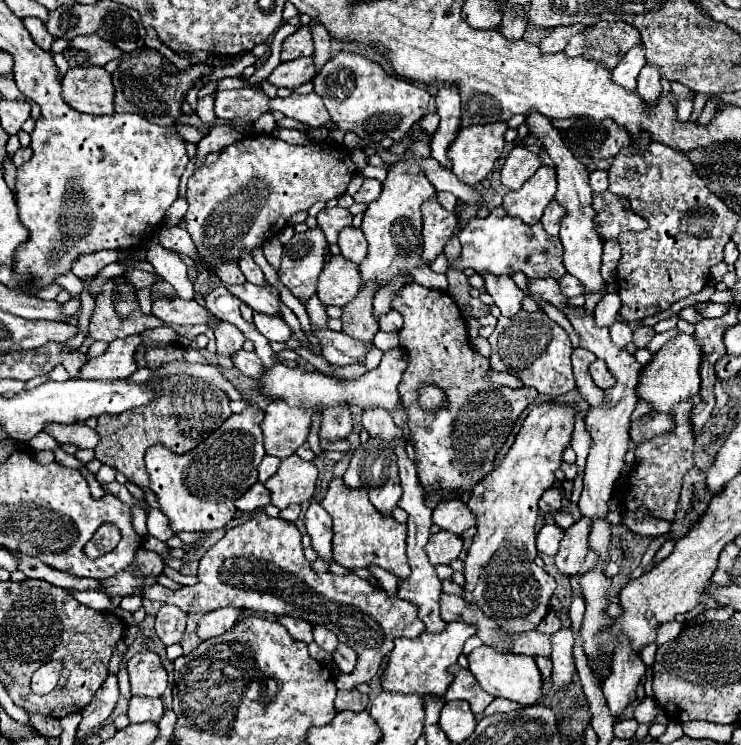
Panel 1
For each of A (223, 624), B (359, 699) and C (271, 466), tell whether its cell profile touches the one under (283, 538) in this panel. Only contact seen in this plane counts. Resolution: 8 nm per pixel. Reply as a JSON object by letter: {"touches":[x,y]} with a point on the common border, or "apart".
{"A":{"touches":[223,606]},"B":{"touches":[345,689]},"C":"apart"}

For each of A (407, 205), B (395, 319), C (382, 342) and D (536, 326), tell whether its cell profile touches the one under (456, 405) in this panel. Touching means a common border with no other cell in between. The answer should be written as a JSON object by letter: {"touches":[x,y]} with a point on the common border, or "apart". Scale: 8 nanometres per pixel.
{"A":{"touches":[428,287]},"B":{"touches":[401,317]},"C":{"touches":[398,339]},"D":{"touches":[531,389]}}

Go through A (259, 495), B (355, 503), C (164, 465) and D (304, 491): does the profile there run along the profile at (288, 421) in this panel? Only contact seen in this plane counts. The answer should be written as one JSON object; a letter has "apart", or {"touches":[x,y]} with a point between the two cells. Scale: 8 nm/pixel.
{"A":"apart","B":"apart","C":{"touches":[261,433]},"D":{"touches":[288,456]}}

